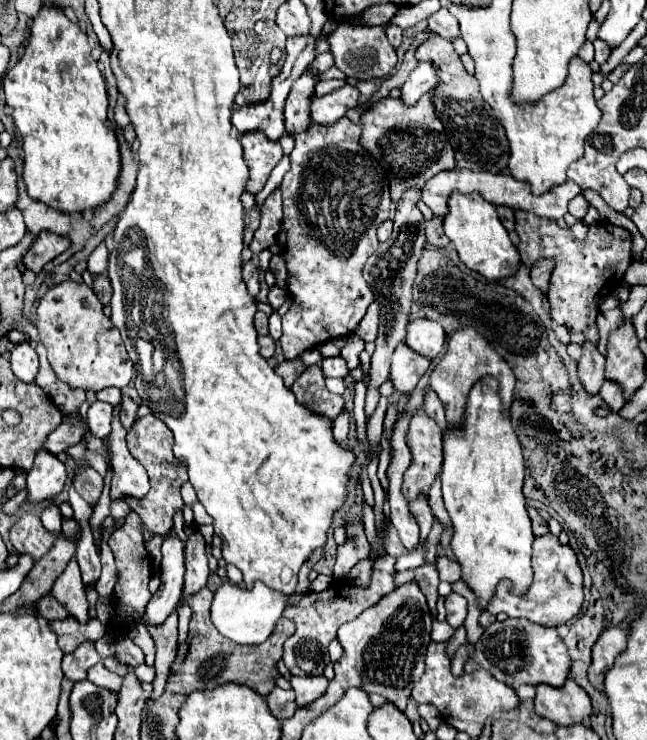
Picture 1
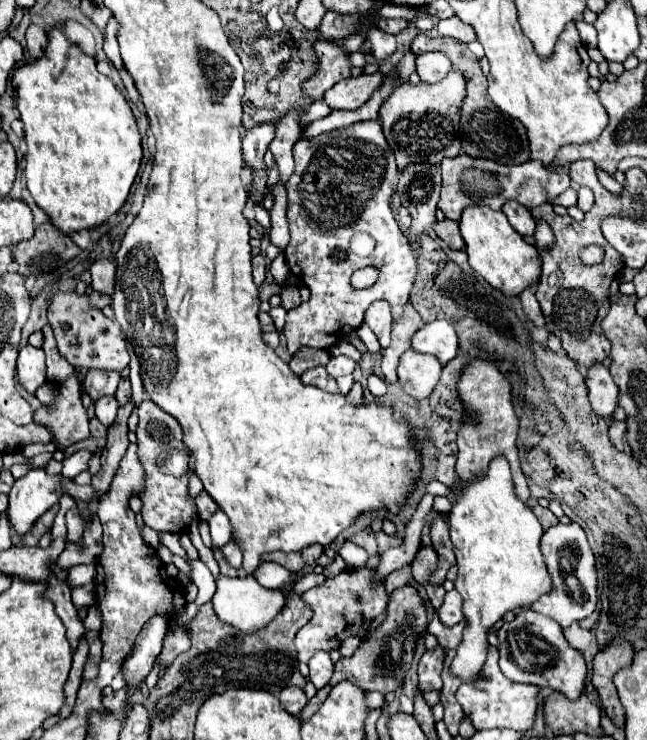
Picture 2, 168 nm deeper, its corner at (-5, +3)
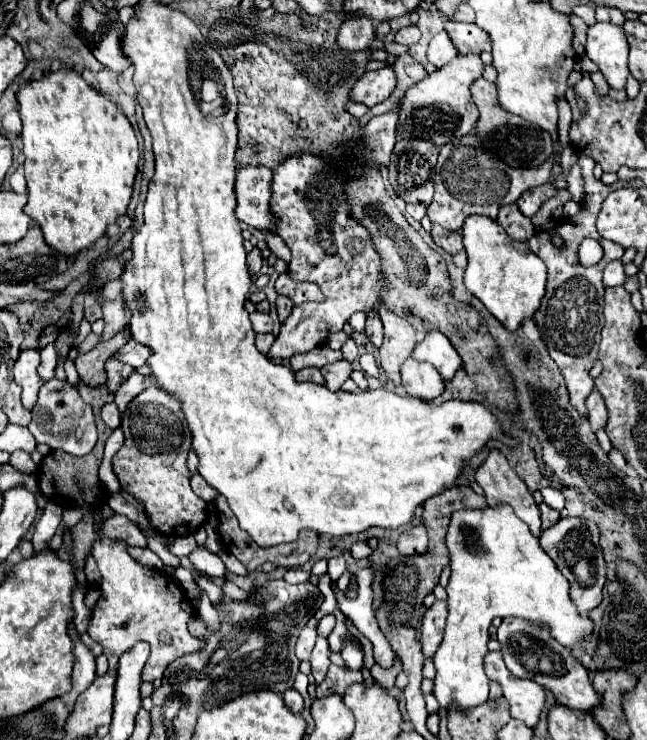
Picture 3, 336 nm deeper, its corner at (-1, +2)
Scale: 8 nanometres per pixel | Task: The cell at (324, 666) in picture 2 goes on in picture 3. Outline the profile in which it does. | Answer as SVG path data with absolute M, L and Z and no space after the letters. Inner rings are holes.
M319 636L317 644L315 644L313 652L311 652L311 674L313 674L313 678L315 678L317 684L323 682L329 664L331 664L329 662L329 644L327 644L325 638Z

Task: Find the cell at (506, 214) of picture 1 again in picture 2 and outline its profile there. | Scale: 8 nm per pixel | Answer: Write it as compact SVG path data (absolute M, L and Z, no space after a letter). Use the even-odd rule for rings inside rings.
M507 201L501 211L507 215L511 227L519 235L527 237L527 235L533 235L535 233L535 219L533 219L533 215L531 215L531 211L527 207L521 207L521 203Z

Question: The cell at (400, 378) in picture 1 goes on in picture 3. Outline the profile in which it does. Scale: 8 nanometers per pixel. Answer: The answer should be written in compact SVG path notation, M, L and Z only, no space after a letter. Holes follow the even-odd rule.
M407 358L401 366L401 384L407 392L407 396L431 400L435 396L441 396L443 392L443 378L437 374L433 364L419 362L415 358Z

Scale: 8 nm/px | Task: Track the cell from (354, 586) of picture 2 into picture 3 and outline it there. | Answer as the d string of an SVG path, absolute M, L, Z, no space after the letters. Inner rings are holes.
M309 620L299 634L299 640L297 640L297 646L295 646L295 654L297 654L299 660L309 660L309 654L313 650L315 640L317 640L315 626L317 626L317 620Z

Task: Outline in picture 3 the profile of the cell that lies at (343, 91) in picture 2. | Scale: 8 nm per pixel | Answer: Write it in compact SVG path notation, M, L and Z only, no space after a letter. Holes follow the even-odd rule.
M387 66L375 72L365 72L349 90L349 100L361 102L365 106L375 106L387 100L393 88L395 88L395 74L391 66Z

